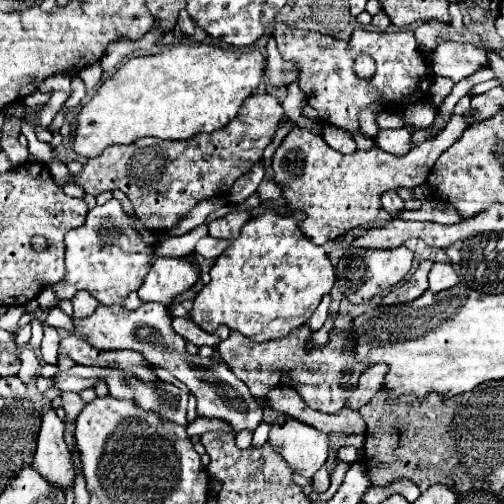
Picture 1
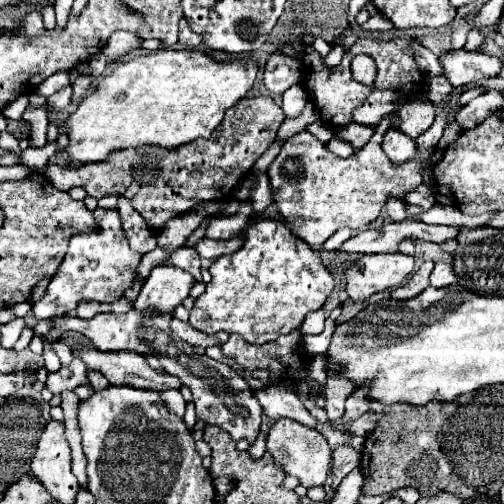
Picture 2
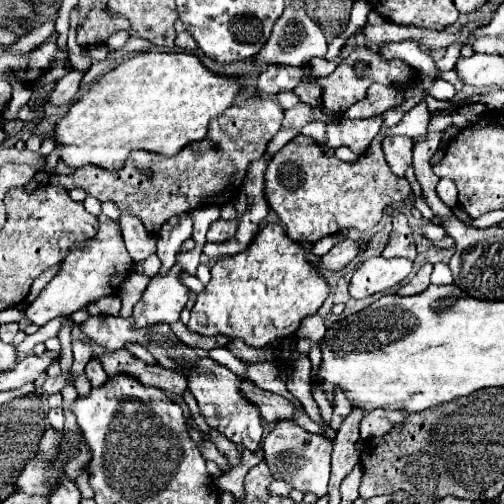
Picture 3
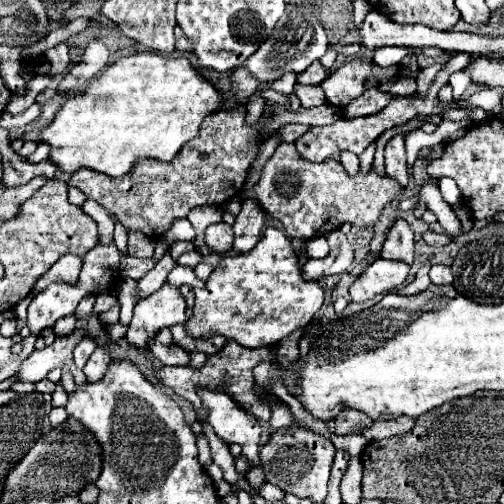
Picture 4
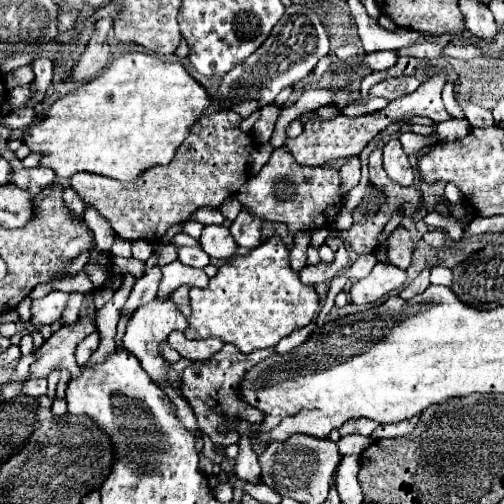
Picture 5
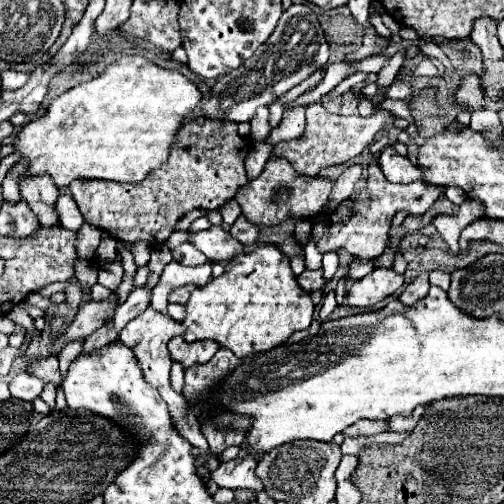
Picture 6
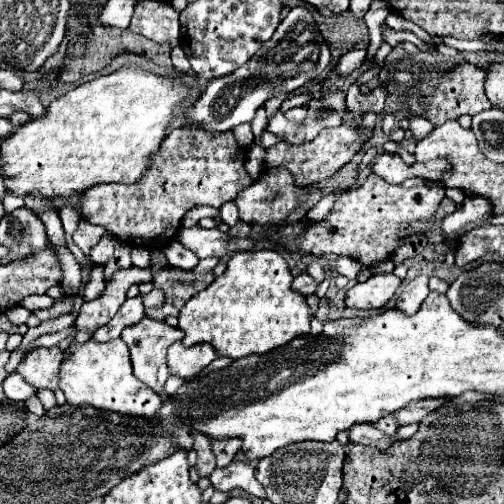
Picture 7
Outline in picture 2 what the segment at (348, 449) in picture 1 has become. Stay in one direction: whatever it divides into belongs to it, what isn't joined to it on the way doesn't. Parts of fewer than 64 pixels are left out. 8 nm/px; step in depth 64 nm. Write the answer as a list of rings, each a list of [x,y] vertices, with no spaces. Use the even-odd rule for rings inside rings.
[[[348,444],[336,446],[336,450],[332,452],[332,490],[336,490],[342,478],[358,464],[360,464],[360,452],[356,452]]]

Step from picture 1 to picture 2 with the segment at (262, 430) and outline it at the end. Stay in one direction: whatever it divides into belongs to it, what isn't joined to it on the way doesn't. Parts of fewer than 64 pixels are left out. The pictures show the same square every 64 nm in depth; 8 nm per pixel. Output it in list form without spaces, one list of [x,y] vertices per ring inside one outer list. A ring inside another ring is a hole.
[[[260,434],[260,438],[248,448],[248,454],[250,454],[252,460],[258,460],[258,458],[262,458],[264,452],[266,452],[266,436]]]

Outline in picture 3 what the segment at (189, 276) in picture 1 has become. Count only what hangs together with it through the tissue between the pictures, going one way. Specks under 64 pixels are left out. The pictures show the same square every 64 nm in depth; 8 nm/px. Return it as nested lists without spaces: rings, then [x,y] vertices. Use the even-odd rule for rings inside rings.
[[[180,266],[166,276],[154,276],[144,296],[134,306],[134,326],[146,328],[154,324],[172,324],[180,320],[180,312],[188,302],[188,288],[180,282]]]

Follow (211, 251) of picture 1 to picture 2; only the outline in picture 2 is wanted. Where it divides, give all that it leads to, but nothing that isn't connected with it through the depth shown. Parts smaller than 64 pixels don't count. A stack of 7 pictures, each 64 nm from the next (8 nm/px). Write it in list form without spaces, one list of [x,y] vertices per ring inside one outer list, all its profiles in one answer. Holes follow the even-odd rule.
[[[202,238],[196,244],[196,250],[198,250],[200,256],[216,260],[216,258],[220,258],[224,254],[236,252],[236,248],[240,248],[240,246],[242,246],[242,238],[232,238],[232,240],[208,240],[208,238]]]

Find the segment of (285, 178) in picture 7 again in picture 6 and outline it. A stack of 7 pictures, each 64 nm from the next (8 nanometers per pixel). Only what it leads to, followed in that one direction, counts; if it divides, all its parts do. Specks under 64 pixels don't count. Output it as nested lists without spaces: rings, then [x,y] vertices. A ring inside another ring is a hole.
[[[270,158],[264,172],[256,180],[250,180],[244,188],[240,188],[240,192],[236,192],[236,202],[240,204],[246,220],[250,220],[252,224],[266,224],[268,226],[268,224],[280,224],[288,218],[314,220],[318,210],[326,204],[330,190],[332,190],[330,180],[320,178],[320,176],[300,178],[292,170],[288,160]]]

